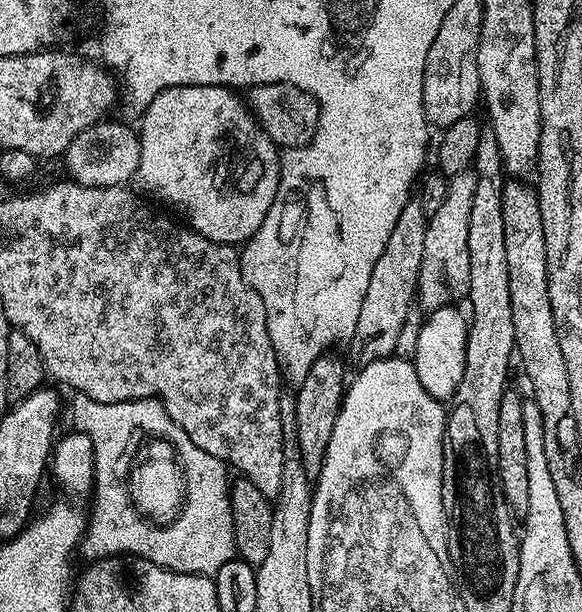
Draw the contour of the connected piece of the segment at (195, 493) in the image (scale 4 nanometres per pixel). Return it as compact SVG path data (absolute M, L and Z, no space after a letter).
M83 395L73 396L72 401L72 421L79 432L85 433L90 439L90 443L94 447L94 471L96 472L96 480L92 486L90 494L90 502L92 501L92 509L90 505L90 512L86 517L86 528L84 530L84 537L80 541L79 552L85 553L88 559L99 559L109 555L131 555L133 557L141 557L155 565L161 565L167 569L173 569L179 573L198 573L201 575L214 575L218 571L218 567L222 567L222 563L233 560L236 557L236 544L234 543L234 527L232 526L232 512L230 511L230 503L228 502L228 490L230 488L230 476L228 477L229 470L226 468L223 461L219 461L214 455L206 455L206 451L202 451L202 447L198 447L194 443L190 443L190 439L186 435L186 431L182 431L182 427L178 427L170 415L165 411L164 404L156 400L154 397L147 397L146 399L134 399L133 401L123 401L122 403L98 403L94 399L85 397Z

